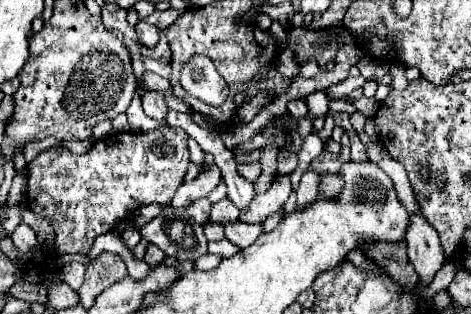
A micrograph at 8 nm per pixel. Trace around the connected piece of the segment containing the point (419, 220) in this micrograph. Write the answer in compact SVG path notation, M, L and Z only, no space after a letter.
M419 212L411 216L411 224L405 240L407 240L407 256L419 274L421 286L429 286L437 270L447 260L437 230Z

